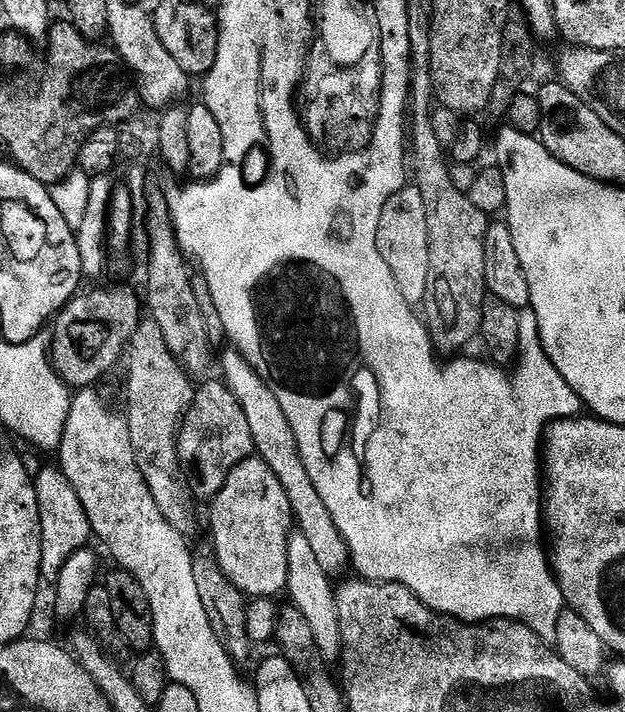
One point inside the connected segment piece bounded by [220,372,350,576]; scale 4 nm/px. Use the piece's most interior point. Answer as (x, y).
(273, 443)

